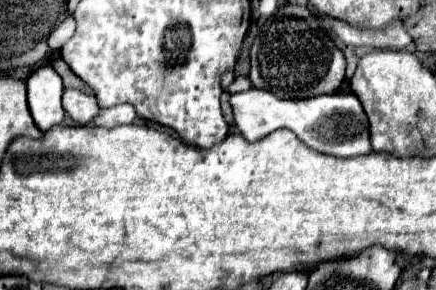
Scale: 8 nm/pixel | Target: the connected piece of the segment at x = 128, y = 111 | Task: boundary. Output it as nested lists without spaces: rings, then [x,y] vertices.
[[[114,105],[108,109],[102,109],[96,117],[94,117],[94,125],[98,127],[118,127],[122,123],[134,123],[136,121],[136,111],[132,105]]]

